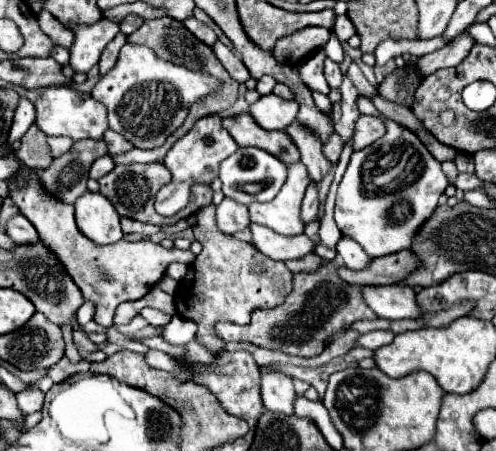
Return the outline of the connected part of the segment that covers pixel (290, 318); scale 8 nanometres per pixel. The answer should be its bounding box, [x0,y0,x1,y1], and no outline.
[216,265,372,357]

